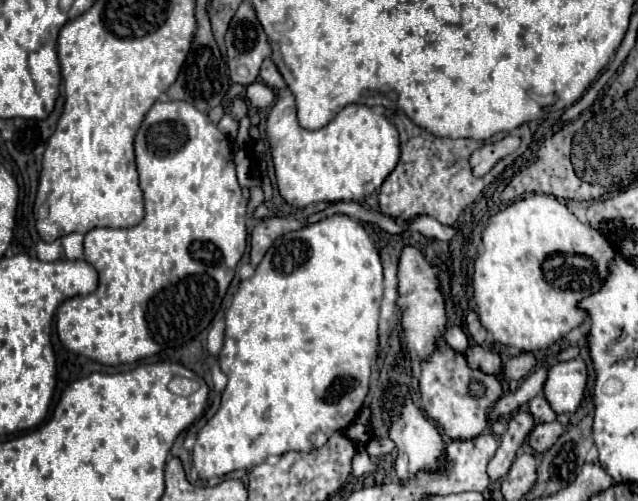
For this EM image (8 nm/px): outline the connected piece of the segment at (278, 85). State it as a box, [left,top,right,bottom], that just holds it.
[260,57,286,89]

